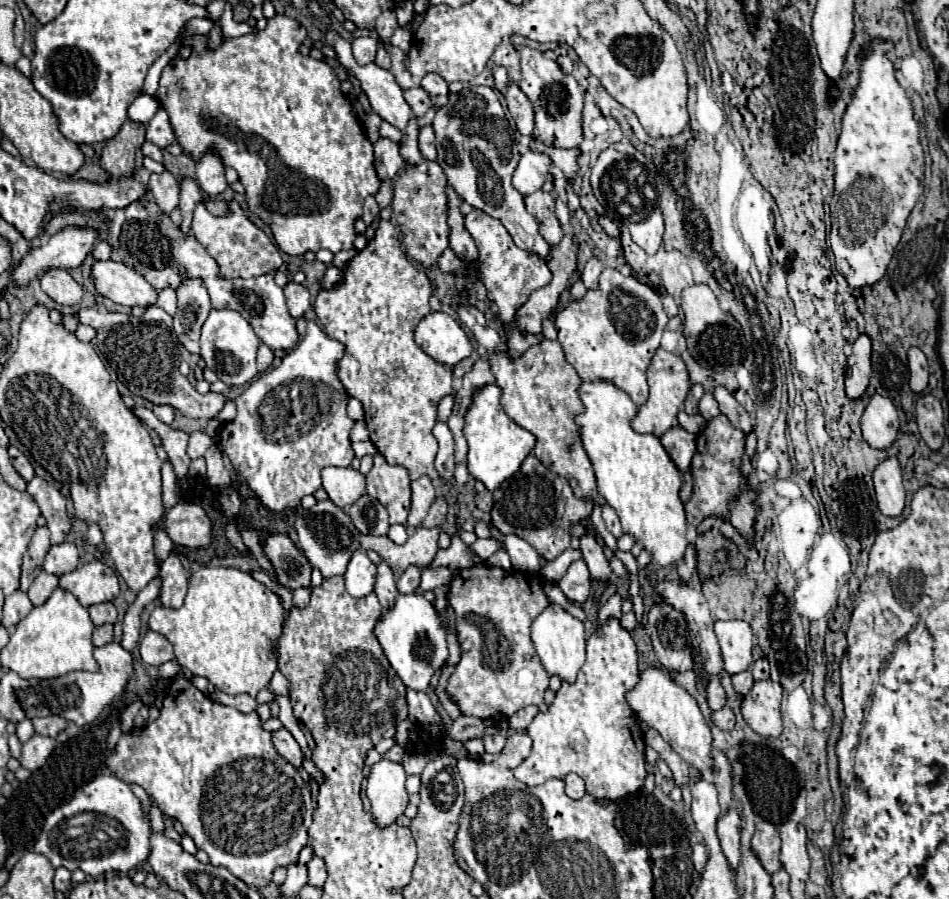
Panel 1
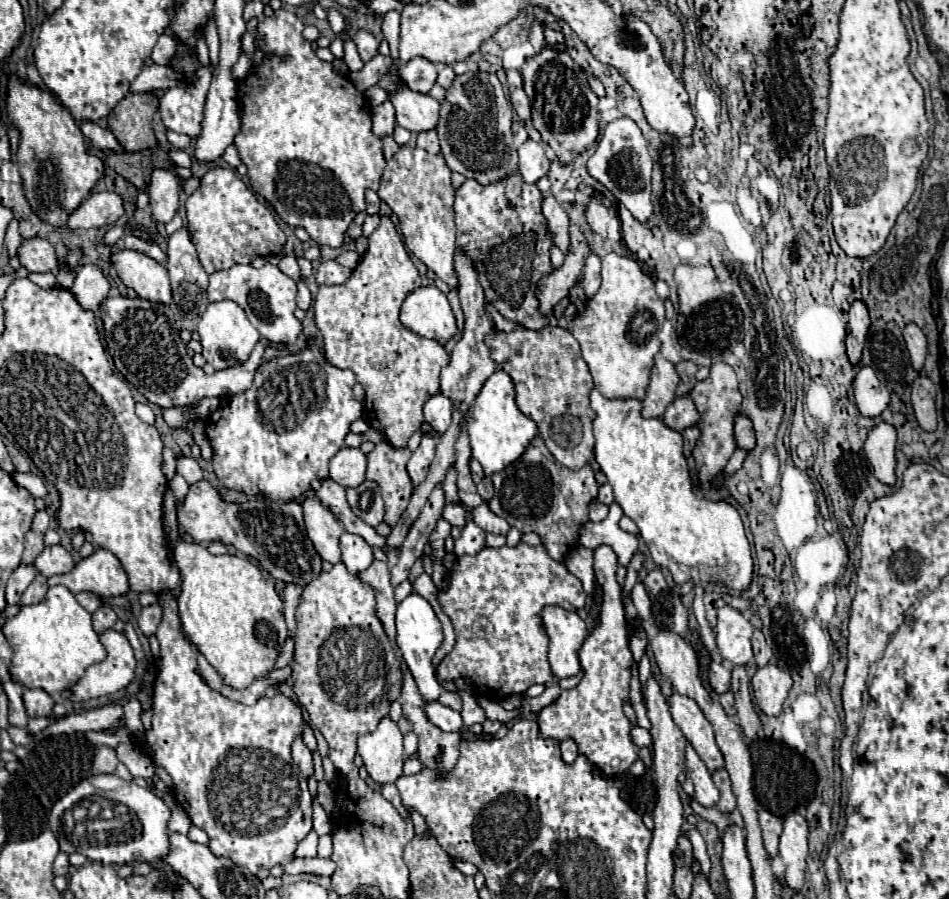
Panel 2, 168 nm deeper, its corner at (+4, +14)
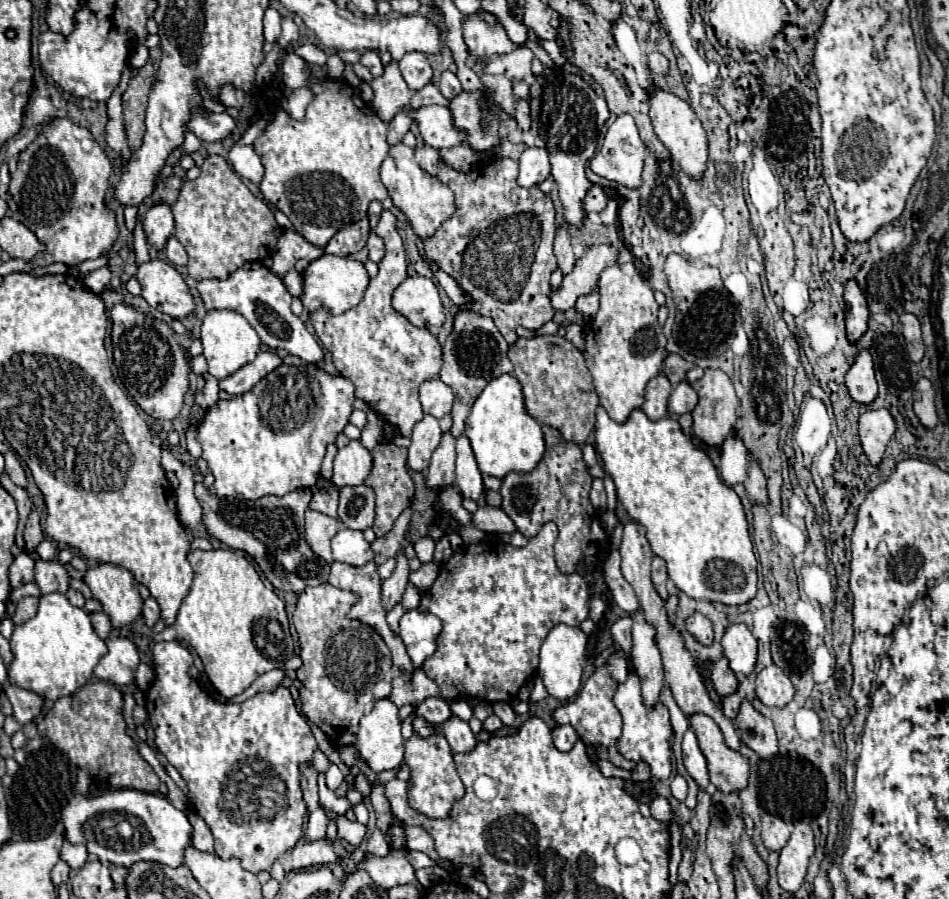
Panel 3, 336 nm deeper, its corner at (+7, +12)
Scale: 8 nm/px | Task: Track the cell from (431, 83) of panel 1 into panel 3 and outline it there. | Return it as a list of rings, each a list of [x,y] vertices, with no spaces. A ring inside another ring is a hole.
[[[450,70],[442,72],[442,80],[440,80],[440,92],[452,100],[454,96],[458,96],[458,92],[462,92],[462,86],[460,86],[460,80],[456,78],[456,74],[452,74]]]

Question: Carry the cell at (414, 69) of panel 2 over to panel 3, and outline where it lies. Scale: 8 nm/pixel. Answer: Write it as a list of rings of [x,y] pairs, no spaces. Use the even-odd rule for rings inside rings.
[[[408,52],[398,62],[398,68],[400,68],[406,84],[412,90],[420,90],[432,80],[432,68],[428,64],[426,54],[422,54],[422,52]]]

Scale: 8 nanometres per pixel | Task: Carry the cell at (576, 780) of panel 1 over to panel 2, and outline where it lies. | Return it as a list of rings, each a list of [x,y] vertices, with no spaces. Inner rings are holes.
[[[565,740],[565,742],[561,742],[561,756],[563,756],[563,762],[565,764],[573,764],[575,762],[575,758],[577,758],[577,746],[575,746],[575,742],[573,740]]]

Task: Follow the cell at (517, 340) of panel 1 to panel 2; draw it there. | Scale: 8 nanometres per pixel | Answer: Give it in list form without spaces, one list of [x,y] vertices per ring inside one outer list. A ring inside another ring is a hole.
[[[519,172],[489,186],[465,180],[455,194],[457,248],[473,258],[487,302],[493,304],[505,320],[531,330],[547,326],[547,318],[541,316],[537,308],[535,288],[537,282],[553,270],[549,260],[553,242],[541,216],[541,200],[543,194],[539,188],[523,182]]]

